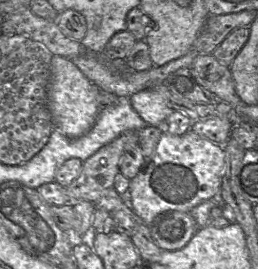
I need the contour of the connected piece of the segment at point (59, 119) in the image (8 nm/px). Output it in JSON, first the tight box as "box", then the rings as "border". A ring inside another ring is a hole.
{"box":[47,55,102,138],"border":[[[53,55],[47,104],[55,129],[68,138],[78,138],[88,133],[94,126],[102,109],[102,91],[88,80],[70,59]]]}

